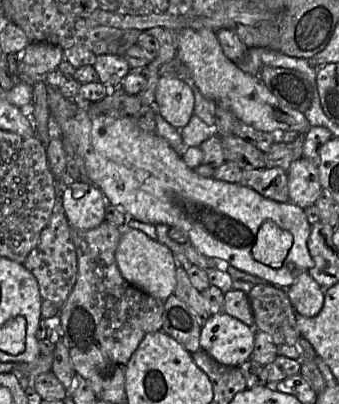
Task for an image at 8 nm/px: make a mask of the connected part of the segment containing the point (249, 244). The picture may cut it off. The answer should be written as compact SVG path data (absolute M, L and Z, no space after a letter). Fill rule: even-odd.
M79 109L72 118L57 123L62 140L69 142L83 160L89 181L103 192L107 203L130 214L133 219L180 228L187 233L191 246L201 254L225 260L230 266L283 289L288 289L301 273L314 266L307 246L312 225L304 209L291 201L276 202L238 183L200 176L185 164L166 140L157 133L144 131L130 117L93 116L86 109Z

